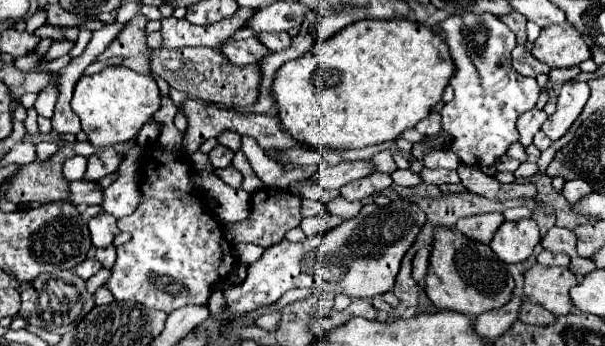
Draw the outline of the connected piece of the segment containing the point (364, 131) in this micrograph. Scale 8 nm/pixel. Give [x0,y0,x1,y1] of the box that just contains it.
[271,19,455,151]

